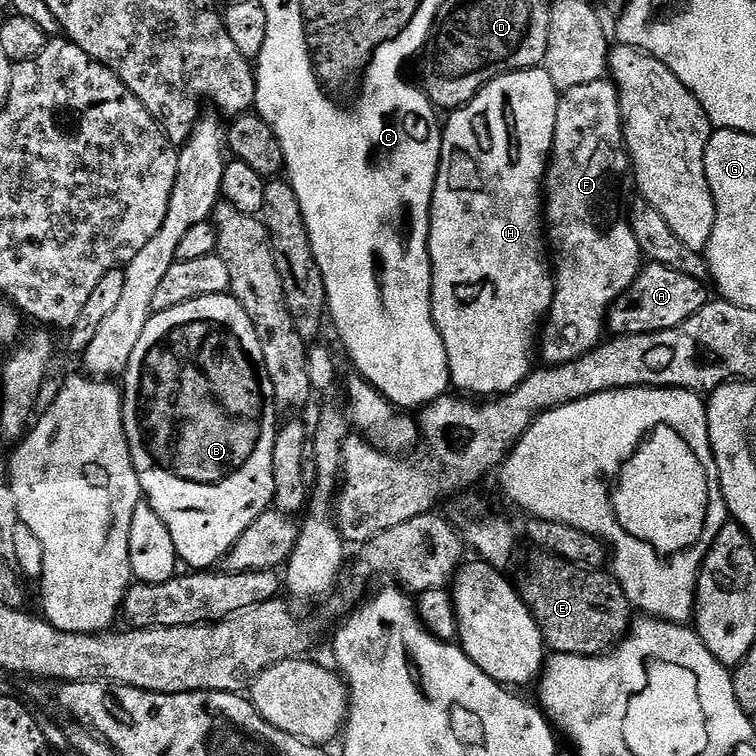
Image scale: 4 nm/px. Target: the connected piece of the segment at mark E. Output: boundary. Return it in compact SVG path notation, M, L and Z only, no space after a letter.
M547 554L537 557L528 568L528 577L519 581L518 591L532 611L545 645L552 652L571 656L602 656L611 652L628 635L634 616L618 581L604 570L589 570Z

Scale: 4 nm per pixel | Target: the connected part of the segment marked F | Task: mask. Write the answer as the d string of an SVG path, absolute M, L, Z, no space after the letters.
M611 79L586 82L586 86L574 86L562 93L558 102L558 118L554 126L554 138L552 139L552 155L546 169L544 188L546 189L546 240L550 245L550 256L554 261L554 283L556 292L552 296L552 305L546 319L542 324L542 335L538 340L538 356L545 365L566 364L582 358L587 352L594 350L602 343L606 336L606 321L608 319L608 307L613 304L634 282L634 278L640 273L642 257L638 250L638 238L634 238L634 230L626 226L626 200L624 204L624 187L630 184L630 161L628 150L624 147L624 123L622 122L622 110L620 109L620 95Z

